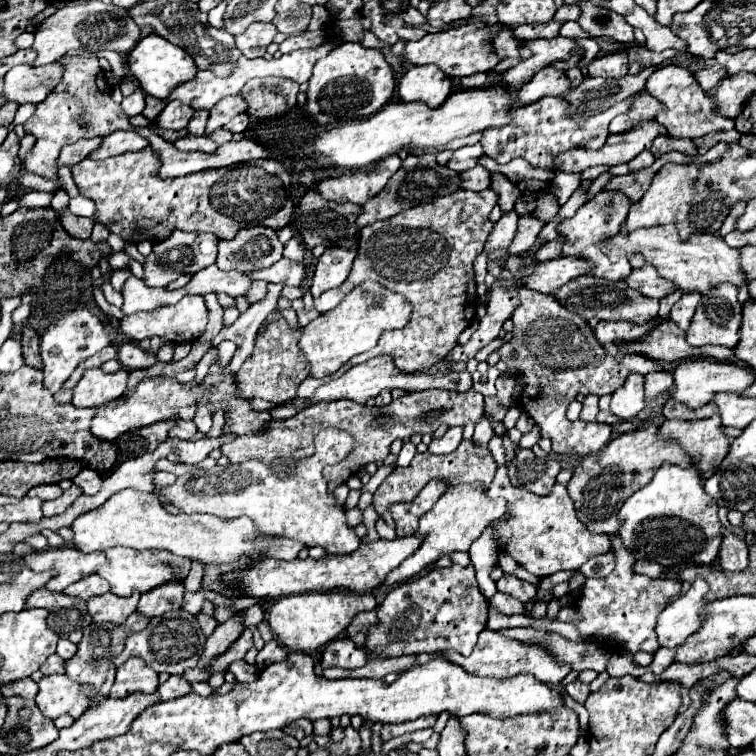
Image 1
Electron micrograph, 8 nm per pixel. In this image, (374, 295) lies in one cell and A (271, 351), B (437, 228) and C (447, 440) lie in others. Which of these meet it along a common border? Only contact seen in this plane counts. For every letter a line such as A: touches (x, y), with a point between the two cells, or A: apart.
A: touches (302, 353)
B: touches (384, 331)
C: apart

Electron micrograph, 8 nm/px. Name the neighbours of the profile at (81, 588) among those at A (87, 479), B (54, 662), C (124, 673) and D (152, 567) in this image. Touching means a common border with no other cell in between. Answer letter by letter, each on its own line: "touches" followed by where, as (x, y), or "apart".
A: apart
B: apart
C: apart
D: touches (103, 579)

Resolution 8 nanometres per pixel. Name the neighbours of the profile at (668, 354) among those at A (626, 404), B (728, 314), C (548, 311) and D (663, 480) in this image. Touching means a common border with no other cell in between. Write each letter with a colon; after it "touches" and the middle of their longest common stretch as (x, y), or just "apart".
A: apart
B: touches (705, 345)
C: touches (648, 357)
D: apart

